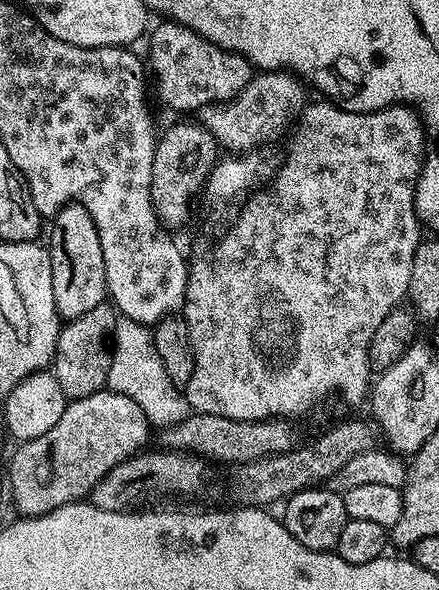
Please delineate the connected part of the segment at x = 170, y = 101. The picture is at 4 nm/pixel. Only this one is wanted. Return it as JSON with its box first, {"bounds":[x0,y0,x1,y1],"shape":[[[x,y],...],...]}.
{"bounds":[149,21,253,113],"shape":[[[159,21],[154,27],[155,24],[149,31],[149,71],[153,76],[154,94],[155,91],[159,94],[160,101],[169,110],[199,113],[216,103],[228,104],[238,97],[241,89],[245,89],[245,85],[249,85],[253,78],[253,68],[246,57],[213,45],[205,37],[193,33],[193,29],[170,21]]]}

